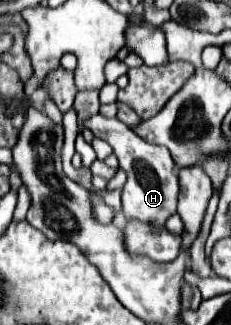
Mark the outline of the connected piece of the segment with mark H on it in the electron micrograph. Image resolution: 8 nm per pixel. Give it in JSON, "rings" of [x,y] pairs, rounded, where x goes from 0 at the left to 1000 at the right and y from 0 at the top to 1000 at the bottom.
{"rings":[[[433,348],[364,366],[364,391],[398,397],[398,409],[450,434],[468,434],[519,495],[519,514],[545,520],[554,557],[528,582],[528,655],[537,668],[649,686],[667,698],[701,698],[736,662],[762,655],[771,625],[771,538],[753,532],[753,495],[719,452],[649,446],[615,422],[597,422],[554,385],[511,366],[459,366]]]}

